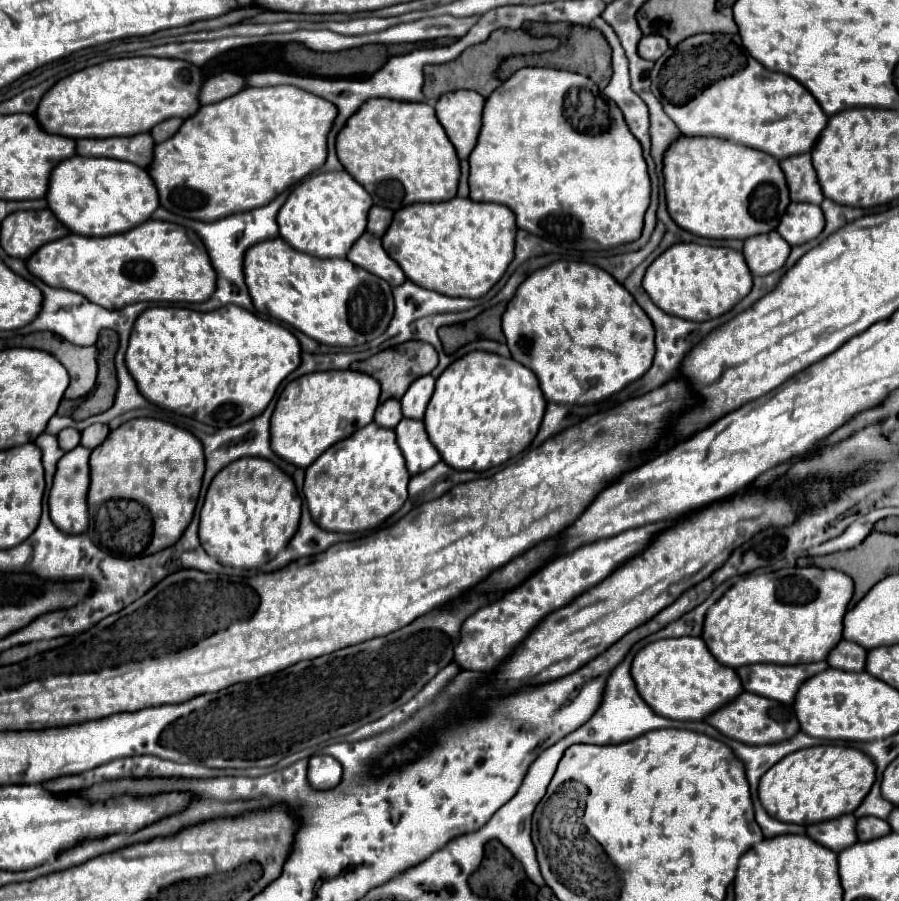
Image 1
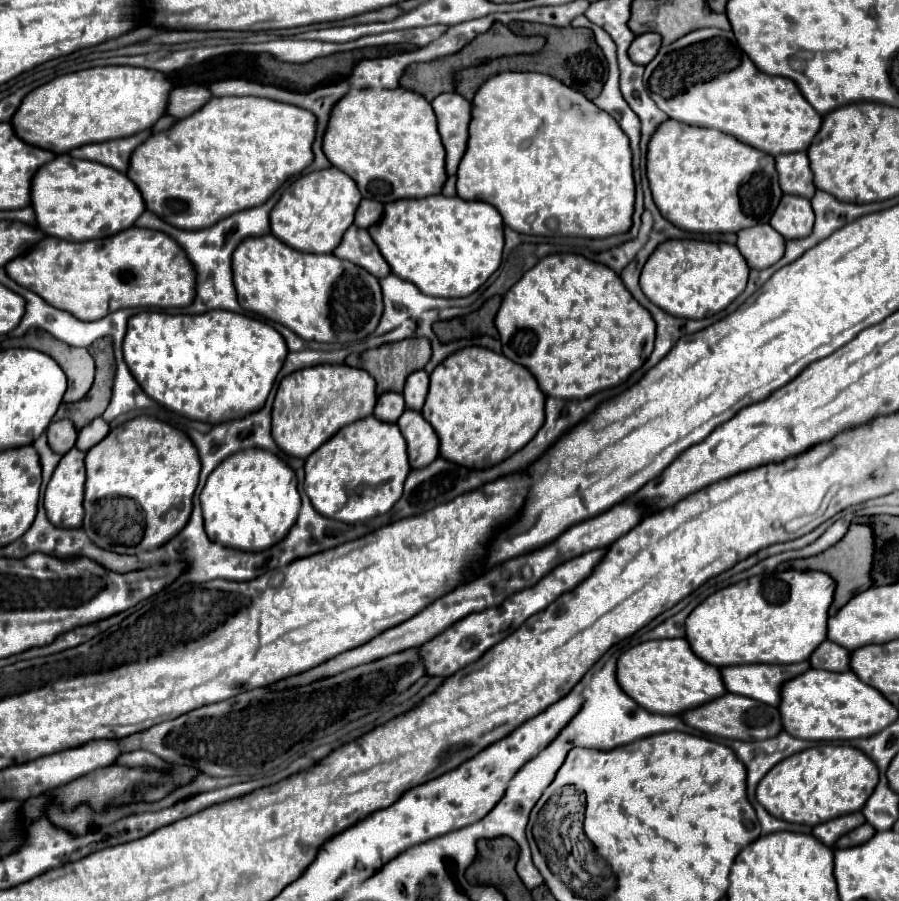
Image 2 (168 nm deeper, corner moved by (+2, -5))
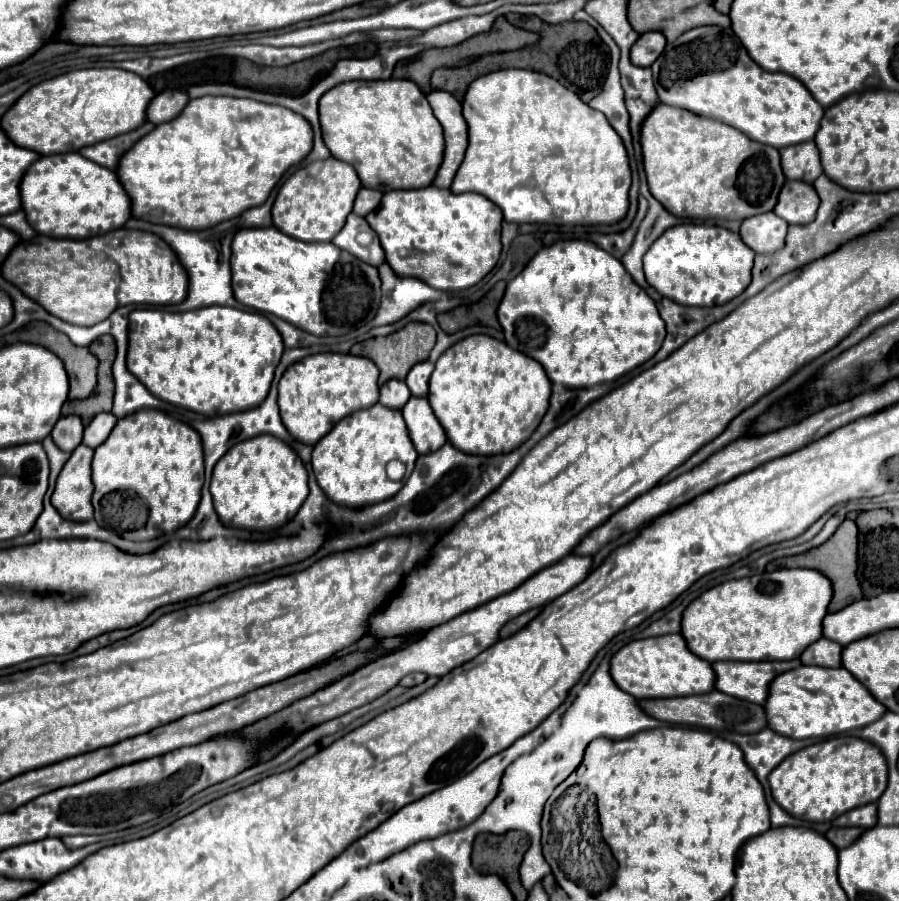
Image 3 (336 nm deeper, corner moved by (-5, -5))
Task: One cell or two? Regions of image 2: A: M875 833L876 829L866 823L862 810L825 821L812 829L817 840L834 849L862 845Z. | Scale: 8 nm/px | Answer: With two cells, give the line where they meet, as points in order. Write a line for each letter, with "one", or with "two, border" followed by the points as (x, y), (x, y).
A: two, border (865, 822), (842, 835), (833, 844), (834, 847)

